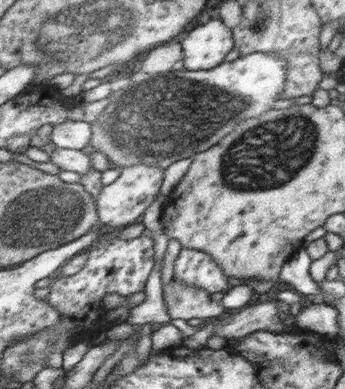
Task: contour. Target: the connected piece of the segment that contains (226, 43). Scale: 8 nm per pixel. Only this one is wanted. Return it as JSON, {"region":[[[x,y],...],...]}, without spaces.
{"region":[[[219,17],[200,27],[195,25],[184,38],[185,68],[194,71],[217,68],[233,49],[234,35]]]}

